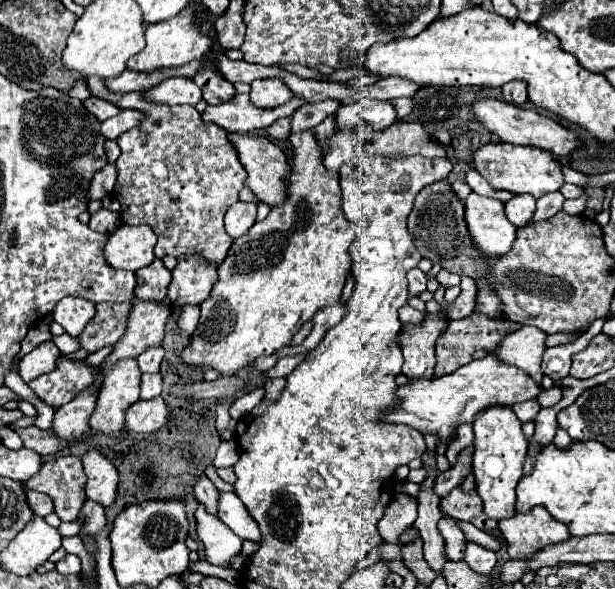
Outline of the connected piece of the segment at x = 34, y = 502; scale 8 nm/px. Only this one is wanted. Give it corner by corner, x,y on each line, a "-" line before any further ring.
25,490
27,492
27,504
33,510
33,514
37,516
47,516
49,512
53,512
53,502
51,498
47,498
41,492
33,492
33,490

